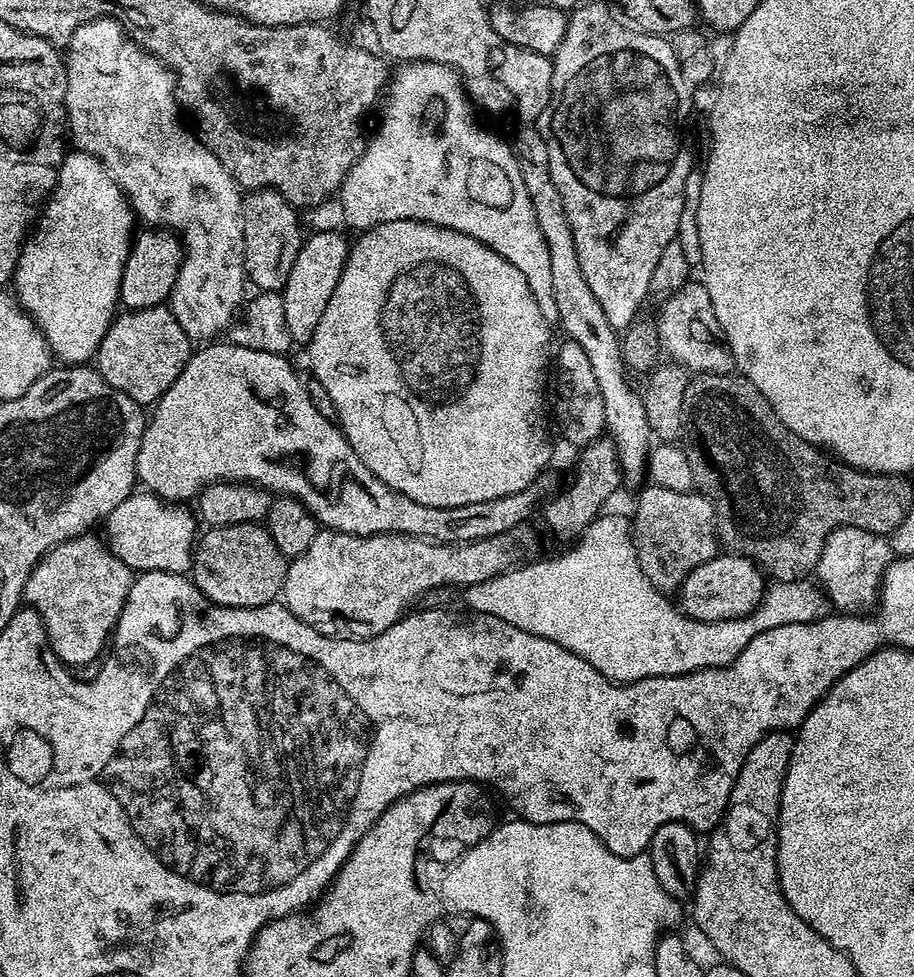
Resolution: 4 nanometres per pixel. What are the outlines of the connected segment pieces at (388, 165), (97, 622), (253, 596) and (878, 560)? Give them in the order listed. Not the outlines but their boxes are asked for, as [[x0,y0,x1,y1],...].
[[338,76,559,326],[24,534,134,670],[190,523,289,608],[814,526,893,614]]

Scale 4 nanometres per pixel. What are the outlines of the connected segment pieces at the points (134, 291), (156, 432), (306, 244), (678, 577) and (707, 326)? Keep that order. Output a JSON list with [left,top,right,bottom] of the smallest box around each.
[[120,230,184,312],[136,342,556,544],[281,230,349,346],[630,483,718,594],[654,283,733,376]]

